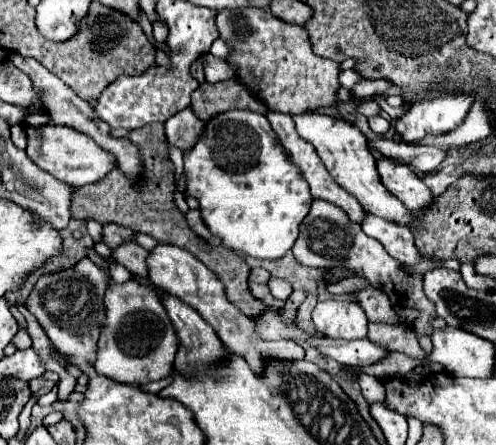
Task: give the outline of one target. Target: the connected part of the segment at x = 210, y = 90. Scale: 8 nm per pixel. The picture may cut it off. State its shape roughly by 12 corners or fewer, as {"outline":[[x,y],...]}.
{"outline":[[237,79],[199,85],[193,113],[269,111]]}

